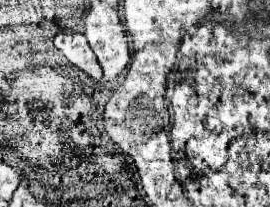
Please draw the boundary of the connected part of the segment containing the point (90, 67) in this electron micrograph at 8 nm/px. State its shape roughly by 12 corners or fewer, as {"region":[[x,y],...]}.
{"region":[[61,32],[53,40],[63,56],[101,80],[101,66],[83,34]]}

